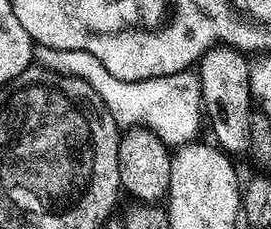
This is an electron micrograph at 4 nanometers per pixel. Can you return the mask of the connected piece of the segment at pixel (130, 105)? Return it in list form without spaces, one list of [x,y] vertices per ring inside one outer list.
[[[38,46],[36,58],[48,70],[64,76],[76,76],[92,84],[120,128],[147,126],[167,144],[193,143],[199,137],[198,129],[201,126],[203,129],[202,89],[197,73],[190,70],[181,70],[172,76],[156,76],[152,80],[129,82],[116,80],[116,76],[112,76],[112,72],[108,72],[108,68],[104,68],[104,64],[100,64],[100,60],[96,60],[96,56],[87,50],[57,50],[51,46]]]

